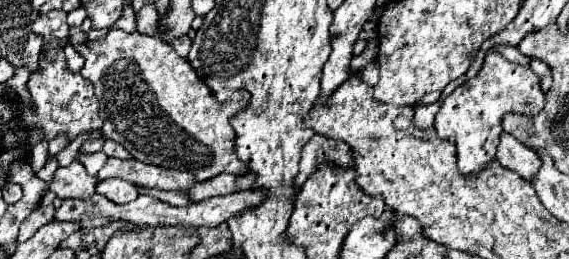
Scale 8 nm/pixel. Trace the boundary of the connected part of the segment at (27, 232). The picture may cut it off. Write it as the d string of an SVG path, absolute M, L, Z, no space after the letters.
M48 205L48 207L40 207L36 211L32 211L26 221L20 225L20 235L18 235L18 241L28 241L42 225L54 221L54 205Z

